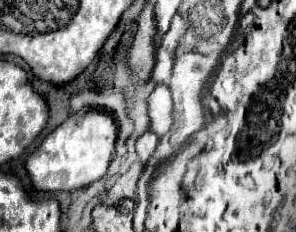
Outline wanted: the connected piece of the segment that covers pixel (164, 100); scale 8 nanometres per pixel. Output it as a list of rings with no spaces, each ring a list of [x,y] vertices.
[[[156,86],[150,100],[150,118],[152,118],[152,132],[162,138],[170,132],[172,128],[172,98],[170,98],[170,90],[166,86]]]

